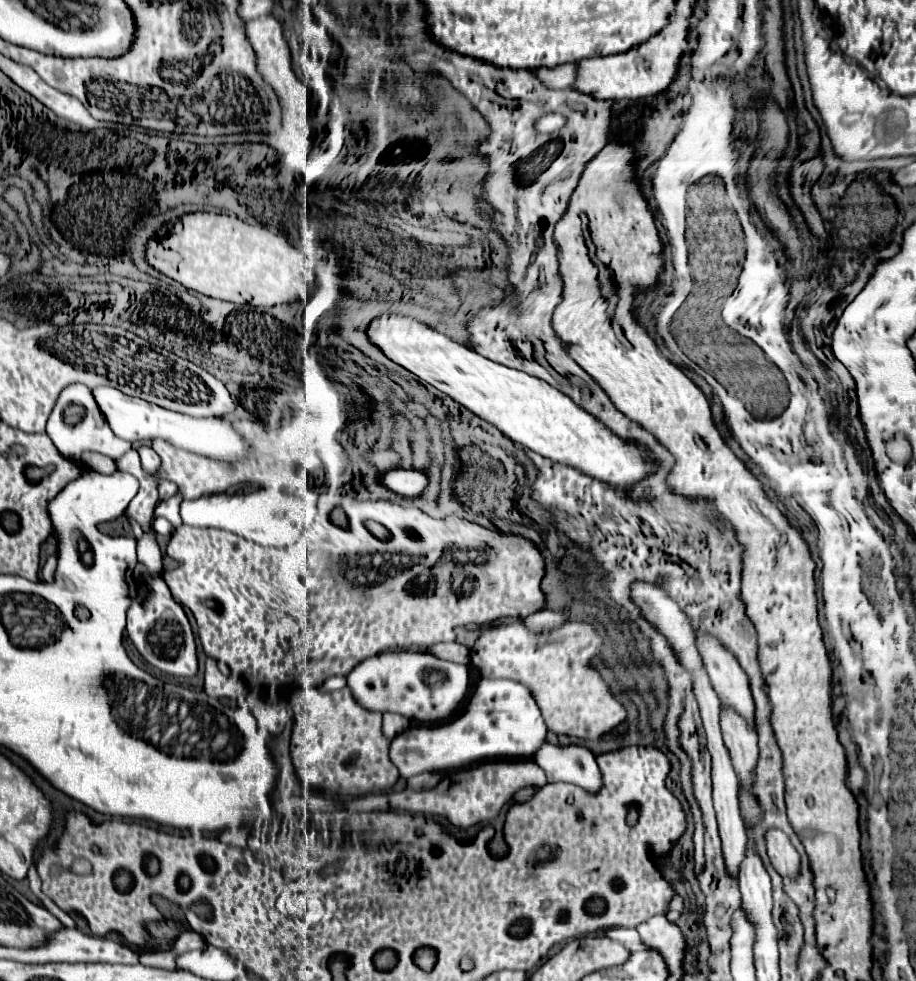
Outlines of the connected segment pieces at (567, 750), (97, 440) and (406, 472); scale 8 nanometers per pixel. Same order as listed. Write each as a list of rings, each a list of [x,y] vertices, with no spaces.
[[[552,743],[542,745],[534,761],[544,769],[550,783],[566,781],[588,791],[598,791],[600,769],[596,765],[594,753],[580,745],[556,747]]]
[[[80,383],[70,385],[70,387],[66,387],[60,393],[60,397],[56,401],[56,407],[54,407],[54,411],[52,411],[50,419],[48,419],[46,433],[48,433],[48,437],[52,439],[52,443],[56,447],[64,447],[64,449],[94,449],[94,451],[98,451],[102,455],[112,457],[112,459],[122,457],[132,447],[130,443],[126,443],[124,439],[118,439],[112,433],[112,429],[108,427],[102,411],[98,409],[94,397],[90,395],[90,389],[86,385],[80,385]]]
[[[392,469],[380,473],[380,483],[398,495],[416,497],[424,491],[428,479],[422,471],[416,469]]]

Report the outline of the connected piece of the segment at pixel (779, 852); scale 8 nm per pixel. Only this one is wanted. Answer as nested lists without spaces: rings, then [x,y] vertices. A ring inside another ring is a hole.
[[[768,829],[764,837],[766,837],[766,853],[768,853],[774,869],[782,877],[796,877],[800,857],[798,857],[794,845],[790,843],[788,835],[780,829]]]

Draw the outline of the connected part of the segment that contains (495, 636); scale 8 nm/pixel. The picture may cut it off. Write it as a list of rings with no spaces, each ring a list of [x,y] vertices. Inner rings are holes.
[[[500,618],[490,624],[490,627],[482,629],[480,637],[470,649],[470,659],[482,677],[512,679],[526,685],[542,711],[548,730],[578,739],[598,741],[626,719],[626,709],[614,699],[608,687],[600,681],[600,675],[594,669],[590,669],[590,659],[598,653],[600,653],[600,635],[590,623],[566,623],[552,631],[534,633],[520,618]]]

